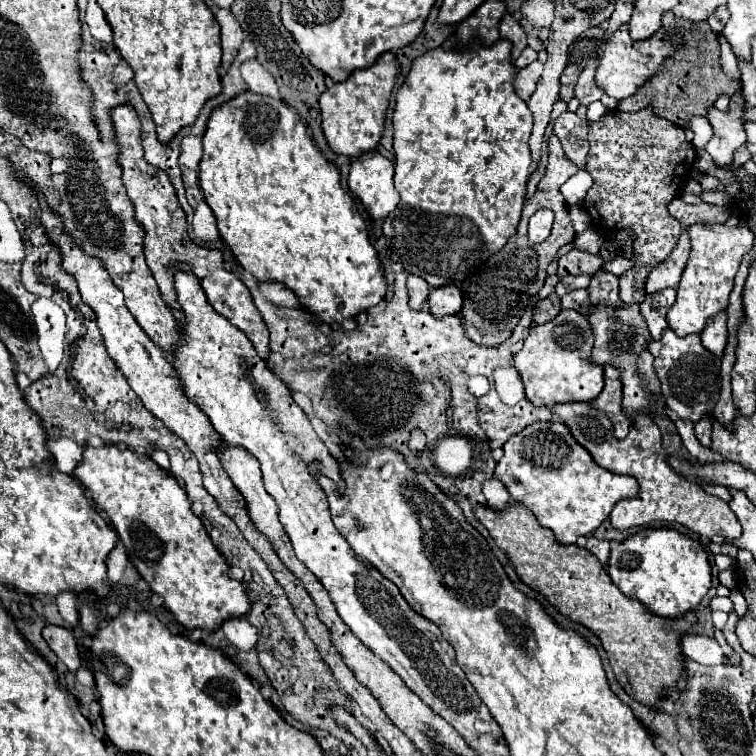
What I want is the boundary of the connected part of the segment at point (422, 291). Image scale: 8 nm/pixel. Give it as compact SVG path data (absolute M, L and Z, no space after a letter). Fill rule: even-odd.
M408 275L408 283L406 285L408 285L408 293L410 293L410 309L420 311L422 303L428 301L430 287L426 287L426 281L418 279L416 275Z

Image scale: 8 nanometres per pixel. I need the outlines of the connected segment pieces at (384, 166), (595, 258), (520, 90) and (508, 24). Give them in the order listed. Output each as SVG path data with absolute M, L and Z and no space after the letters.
M378 151L364 153L356 161L352 161L348 189L362 201L362 205L374 219L388 217L400 201L392 177L392 161Z
M574 249L568 255L558 259L558 277L566 277L566 275L580 275L580 273L596 273L598 269L602 269L602 257L600 253L592 255L588 251L580 251Z
M534 61L530 67L524 67L524 69L518 69L518 75L516 75L516 81L514 81L514 87L516 87L516 93L528 101L532 97L532 93L536 91L536 83L542 75L542 63L540 61Z
M510 13L502 17L500 23L500 37L506 37L512 41L512 61L522 53L522 49L526 47L526 33L522 31L518 19L514 19Z

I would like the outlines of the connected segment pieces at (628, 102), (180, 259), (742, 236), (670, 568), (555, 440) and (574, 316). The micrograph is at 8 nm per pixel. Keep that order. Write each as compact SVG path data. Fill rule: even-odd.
M672 11L662 15L662 27L666 27L670 33L680 33L684 37L684 61L686 63L666 63L660 75L656 75L642 91L634 93L630 99L624 99L618 103L618 109L622 111L640 111L642 107L652 105L654 113L674 121L676 125L688 123L692 115L706 115L706 107L712 107L714 101L722 95L734 95L738 83L730 81L722 69L720 69L720 43L716 39L716 33L706 23L692 23L684 21L672 15Z
M120 105L116 109L112 109L112 121L114 121L114 129L116 129L116 137L118 137L118 145L120 145L120 165L122 165L122 175L124 175L124 185L128 191L130 201L134 203L136 209L136 219L142 223L144 231L146 231L146 243L144 243L144 253L146 253L146 263L158 283L160 295L166 301L166 305L172 305L172 299L176 295L174 291L174 275L178 271L188 271L192 275L198 277L208 303L222 315L226 317L232 325L236 325L242 333L246 333L246 337L252 341L258 357L268 365L268 331L266 325L262 323L262 317L258 315L258 309L252 301L250 291L246 289L246 285L234 275L228 273L222 267L222 253L216 249L204 249L198 247L186 231L186 215L182 211L182 207L178 205L176 199L176 191L168 179L168 175L156 167L152 167L150 163L144 161L144 151L142 151L142 141L140 141L140 119L136 115L136 111L130 105ZM178 265L192 265L192 269L180 269Z
M746 219L738 227L726 227L720 223L714 223L714 225L696 223L688 229L688 233L692 239L690 259L678 285L676 303L668 311L668 327L678 337L700 333L712 315L728 307L728 297L734 287L738 265L742 257L752 249L752 243L754 243L754 233L748 229Z
M660 527L642 529L610 551L608 575L624 595L638 599L644 607L660 617L678 617L692 611L710 589L712 571L704 547L688 535Z
M550 421L534 423L526 427L526 431L508 439L508 443L504 445L504 457L496 463L494 475L506 485L512 499L524 503L534 513L538 523L550 529L556 541L562 545L576 543L576 539L582 535L584 537L592 535L600 527L600 523L608 517L614 503L638 495L638 483L630 475L616 475L610 473L608 469L598 467L590 459L590 453L574 441L574 437L568 433L568 427L564 423L550 423Z
M562 309L552 321L534 325L524 347L514 355L514 365L526 385L526 399L540 407L570 401L594 401L604 387L604 369L590 361L594 333L588 319L574 311Z

